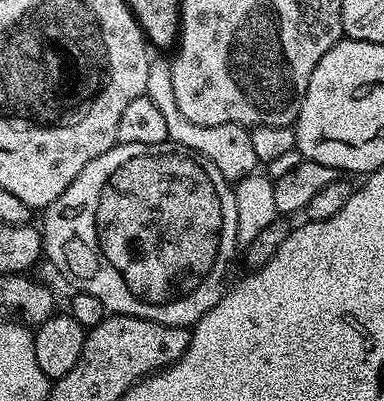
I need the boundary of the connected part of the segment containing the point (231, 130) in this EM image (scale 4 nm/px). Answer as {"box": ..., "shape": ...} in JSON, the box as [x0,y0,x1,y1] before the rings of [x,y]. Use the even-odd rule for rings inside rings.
{"box":[145,56,259,181],"shape":[[[151,56],[145,96],[150,97],[152,103],[156,103],[156,107],[168,122],[169,140],[204,155],[204,159],[208,159],[208,163],[213,163],[216,171],[220,171],[220,175],[224,175],[226,181],[237,181],[253,174],[257,170],[259,162],[256,159],[256,151],[253,150],[249,130],[243,125],[232,123],[220,123],[216,127],[192,123],[192,119],[188,119],[180,112],[180,107],[176,107],[176,95],[172,95],[170,61],[162,57],[165,56]]]}

